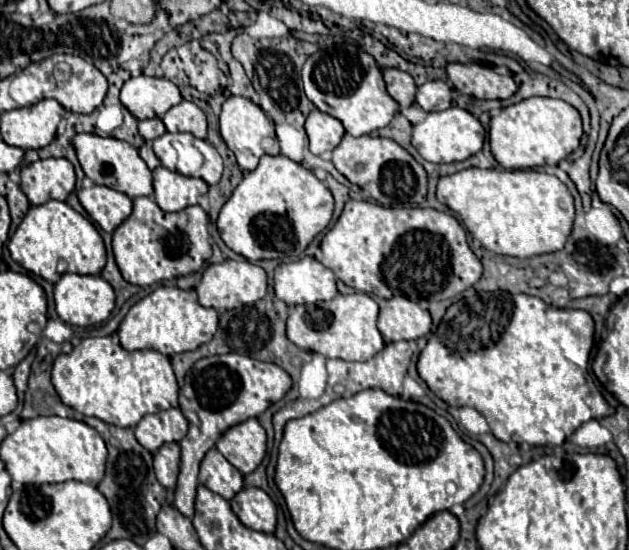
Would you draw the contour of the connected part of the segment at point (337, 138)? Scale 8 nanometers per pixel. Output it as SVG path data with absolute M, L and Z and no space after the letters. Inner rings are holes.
M313 108L305 120L305 132L309 136L309 150L319 156L341 142L345 128L337 118Z

